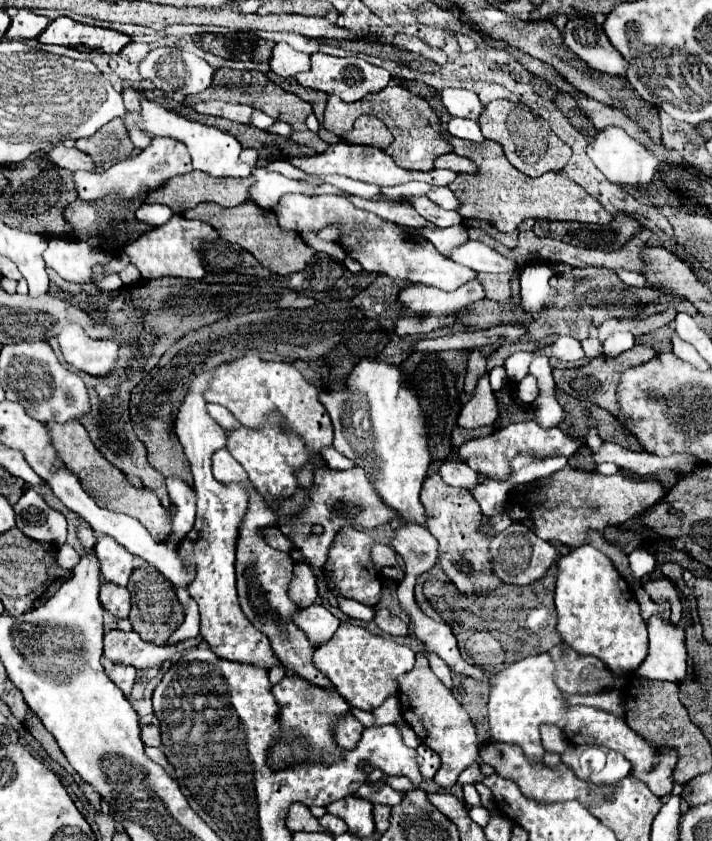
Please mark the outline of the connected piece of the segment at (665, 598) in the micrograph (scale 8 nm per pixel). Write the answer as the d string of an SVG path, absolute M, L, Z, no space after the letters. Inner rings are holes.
M663 578L663 580L645 582L643 588L653 602L669 602L671 604L671 622L677 624L681 618L681 600L679 600L679 594L677 594L673 582Z

